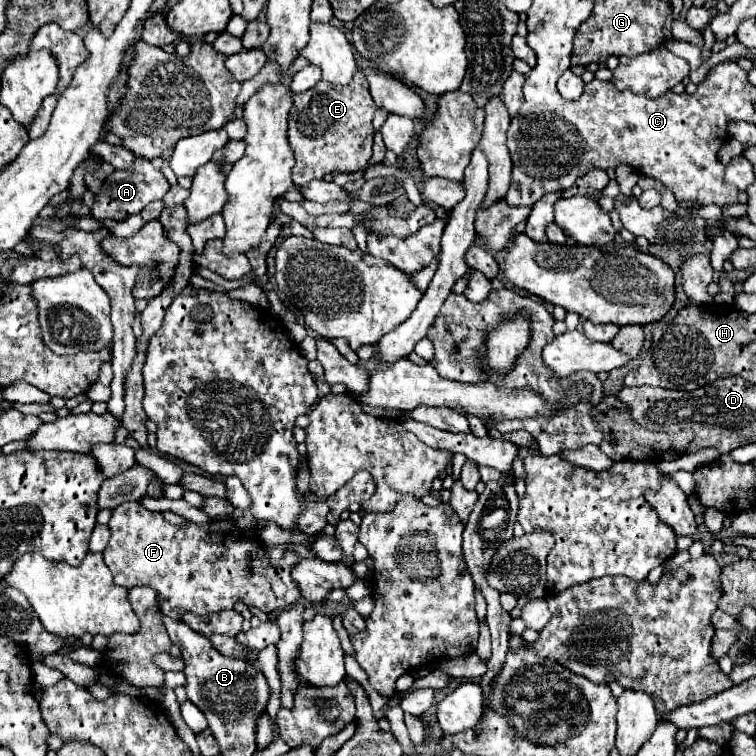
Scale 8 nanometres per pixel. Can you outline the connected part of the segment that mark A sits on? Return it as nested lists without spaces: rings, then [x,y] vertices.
[[[136,159],[130,171],[114,171],[102,185],[102,191],[96,195],[96,201],[92,205],[94,219],[114,219],[124,221],[134,213],[140,213],[148,203],[162,199],[170,189],[170,183],[162,175],[160,169],[152,167],[148,159]]]

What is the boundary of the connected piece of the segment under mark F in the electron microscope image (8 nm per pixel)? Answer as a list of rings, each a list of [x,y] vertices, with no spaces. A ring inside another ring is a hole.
[[[132,501],[132,503],[122,503],[112,511],[108,527],[112,531],[112,537],[108,547],[104,549],[104,561],[114,575],[114,583],[126,589],[136,585],[152,587],[154,591],[158,591],[162,613],[170,619],[182,621],[182,613],[186,611],[198,615],[210,615],[222,609],[232,609],[234,603],[238,601],[244,601],[248,607],[254,605],[264,613],[272,613],[272,611],[282,611],[284,607],[290,607],[300,599],[298,583],[290,575],[292,567],[300,561],[300,557],[292,549],[286,549],[280,563],[272,565],[268,561],[268,547],[262,545],[258,537],[256,539],[250,537],[252,531],[250,527],[240,529],[232,519],[208,521],[204,525],[188,523],[188,527],[178,529],[172,523],[168,523],[162,517],[162,513],[148,511],[138,501]]]

